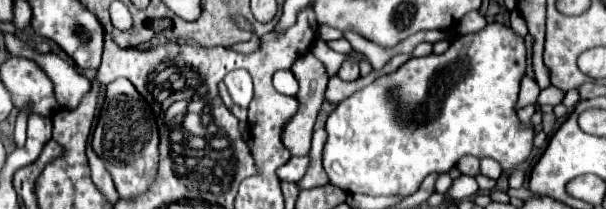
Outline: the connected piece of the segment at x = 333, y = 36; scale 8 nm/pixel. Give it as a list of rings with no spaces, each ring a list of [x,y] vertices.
[[[322,25],[317,31],[317,37],[318,39],[329,42],[332,40],[340,39],[342,37],[342,32],[327,25]]]

